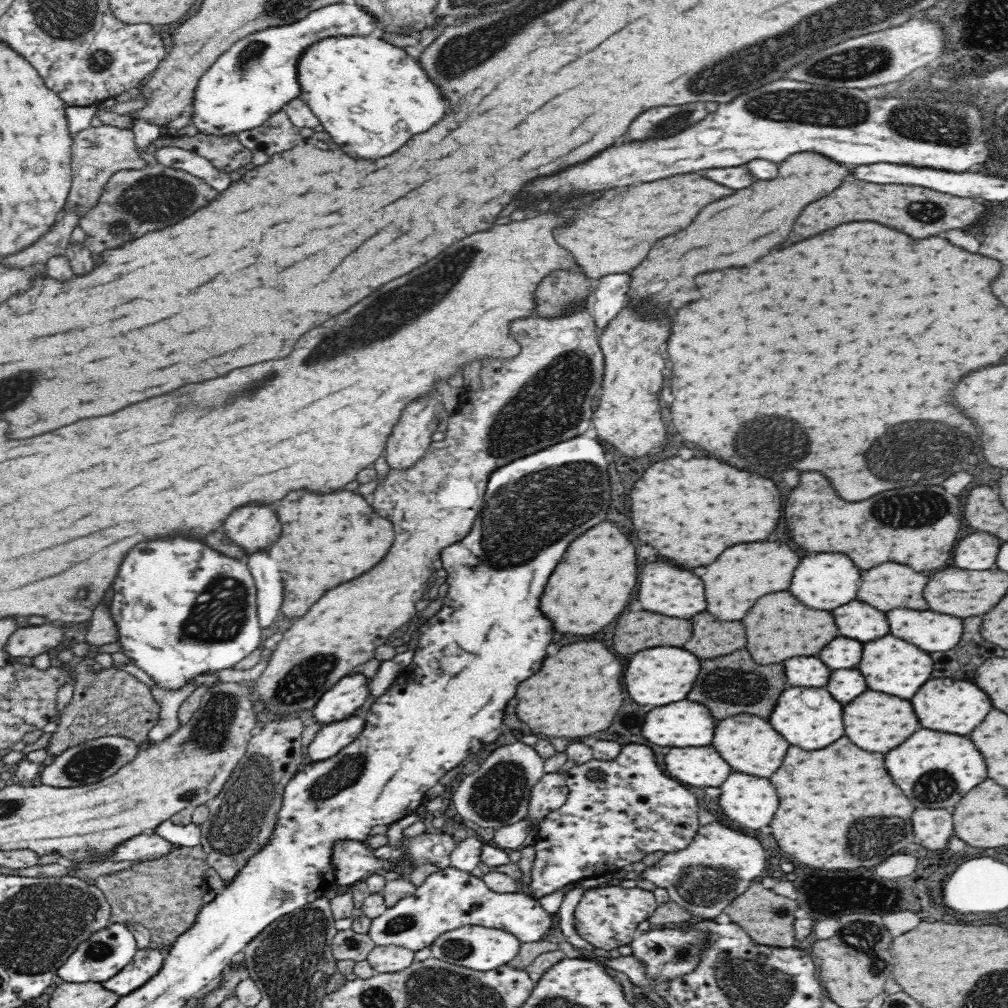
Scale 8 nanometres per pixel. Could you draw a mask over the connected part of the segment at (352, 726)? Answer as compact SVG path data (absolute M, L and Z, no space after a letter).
M361 715L323 725L308 746L310 758L312 761L320 761L334 757L342 748L349 746L358 738L364 727L365 716Z

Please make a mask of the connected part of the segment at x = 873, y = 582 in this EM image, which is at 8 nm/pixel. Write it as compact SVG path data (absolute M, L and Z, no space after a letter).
M888 562L888 564L862 572L858 600L868 602L870 606L884 612L898 606L928 610L926 600L922 596L926 582L928 578L912 570L910 566Z

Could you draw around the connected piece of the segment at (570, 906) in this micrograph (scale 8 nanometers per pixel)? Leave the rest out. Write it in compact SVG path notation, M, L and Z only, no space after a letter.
M610 872L608 874L583 879L578 882L578 886L568 890L568 892L563 895L563 900L557 913L560 915L560 926L563 936L565 936L565 939L575 948L586 948L590 951L593 949L593 946L584 941L584 939L576 933L576 929L574 928L576 905L588 889L612 885L615 876L616 873Z

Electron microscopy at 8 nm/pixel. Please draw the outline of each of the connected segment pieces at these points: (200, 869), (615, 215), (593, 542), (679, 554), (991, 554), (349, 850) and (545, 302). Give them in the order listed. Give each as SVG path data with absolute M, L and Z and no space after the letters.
M201 844L193 847L176 846L162 858L144 861L142 874L127 869L100 876L94 885L102 890L106 901L110 903L110 924L137 922L150 931L153 946L163 951L169 949L196 922L204 904L202 896L208 892L208 903L214 898L210 886L206 886L202 878L208 868L206 861L207 854Z
M682 174L662 182L630 186L612 198L600 196L584 208L578 208L574 212L572 226L554 230L556 242L572 252L582 272L590 278L622 274L638 266L648 256L654 242L686 228L706 204L730 194L734 194L734 190L698 174Z
M600 522L598 526L580 534L566 550L566 556L582 556L588 564L556 566L550 576L544 596L542 612L550 618L558 632L566 634L594 634L608 626L626 610L626 604L638 584L638 564L634 544L620 532L614 522Z
M716 458L656 462L634 484L630 500L640 540L690 568L708 566L734 544L766 540L782 518L782 498L772 480L732 468Z
M986 532L962 538L954 550L954 564L964 570L988 570L996 564L1000 540Z
M338 841L333 852L338 886L362 882L368 874L380 873L388 877L408 877L409 868L403 858L380 860L367 843Z
M554 270L536 288L536 314L542 317L564 315L570 304L592 297L590 280L578 272Z

